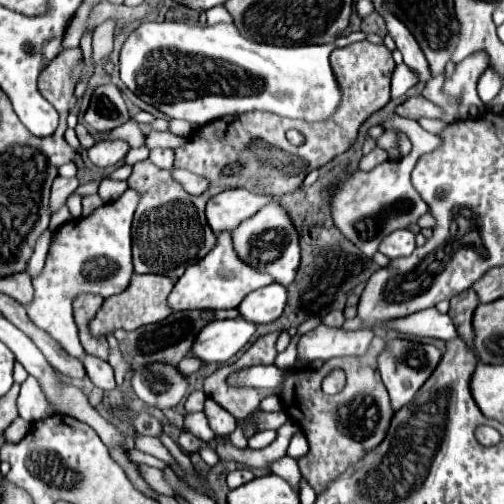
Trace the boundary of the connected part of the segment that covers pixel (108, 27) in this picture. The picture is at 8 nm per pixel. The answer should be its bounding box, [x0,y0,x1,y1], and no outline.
[93,19,115,63]

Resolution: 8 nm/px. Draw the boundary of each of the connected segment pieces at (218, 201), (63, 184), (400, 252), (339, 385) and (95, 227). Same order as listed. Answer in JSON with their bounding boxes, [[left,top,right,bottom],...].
[[207,189,271,235],[49,177,79,215],[379,229,415,259],[322,370,346,395],[25,189,139,359]]

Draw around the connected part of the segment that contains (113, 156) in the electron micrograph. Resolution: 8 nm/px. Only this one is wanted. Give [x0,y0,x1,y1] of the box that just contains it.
[87,139,129,167]

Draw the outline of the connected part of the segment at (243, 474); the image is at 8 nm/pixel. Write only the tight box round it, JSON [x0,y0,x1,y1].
[227,469,255,489]

